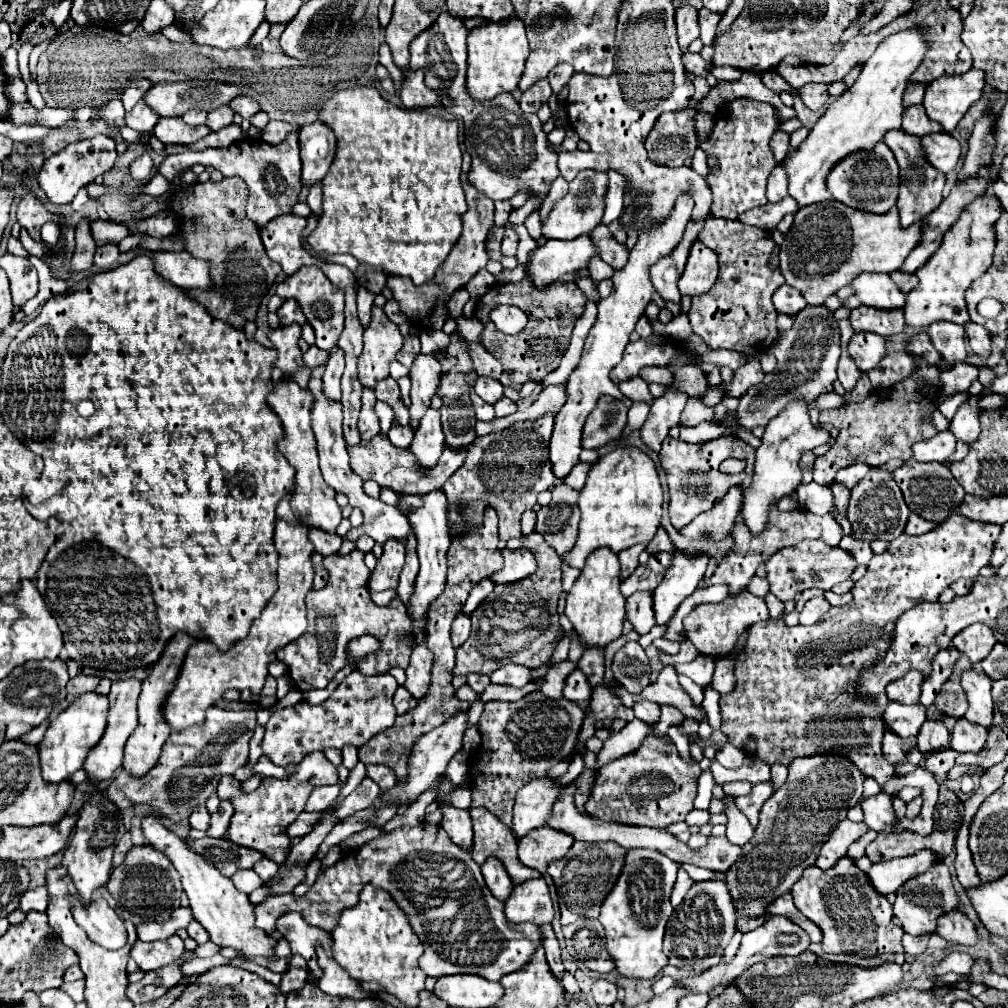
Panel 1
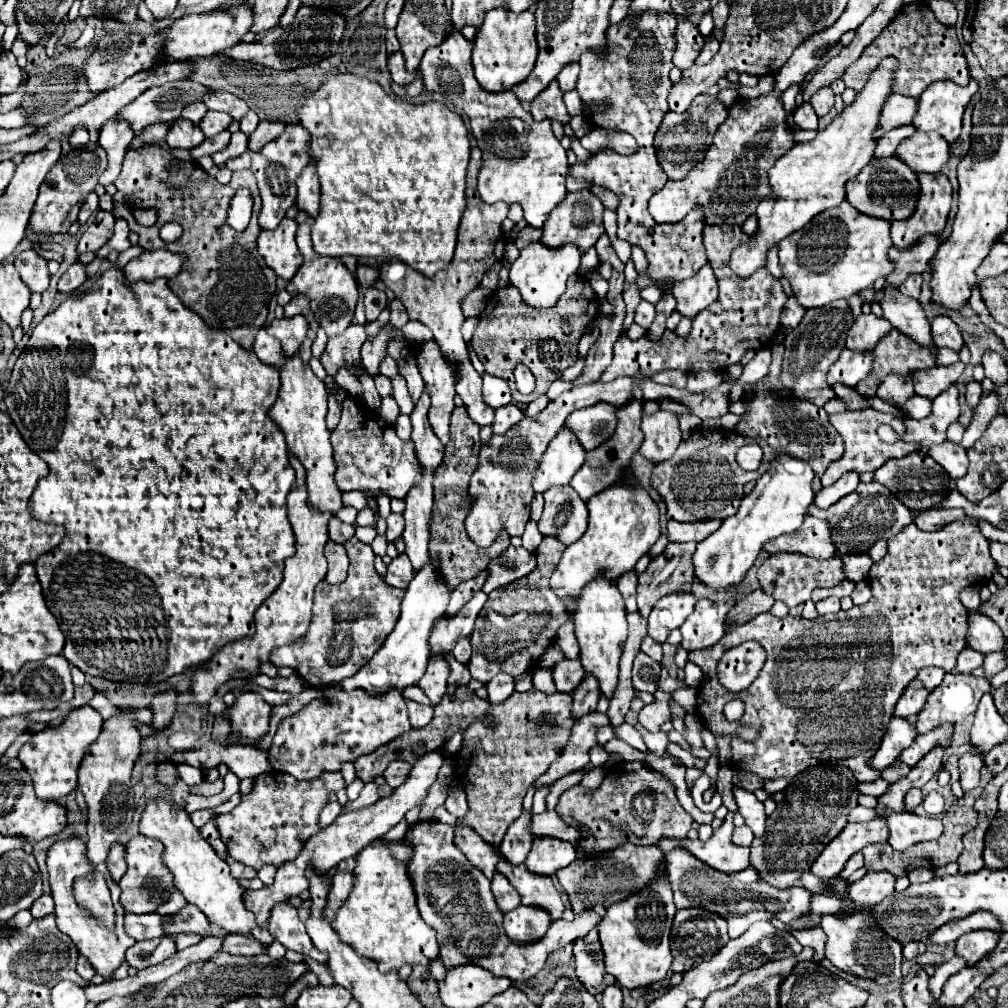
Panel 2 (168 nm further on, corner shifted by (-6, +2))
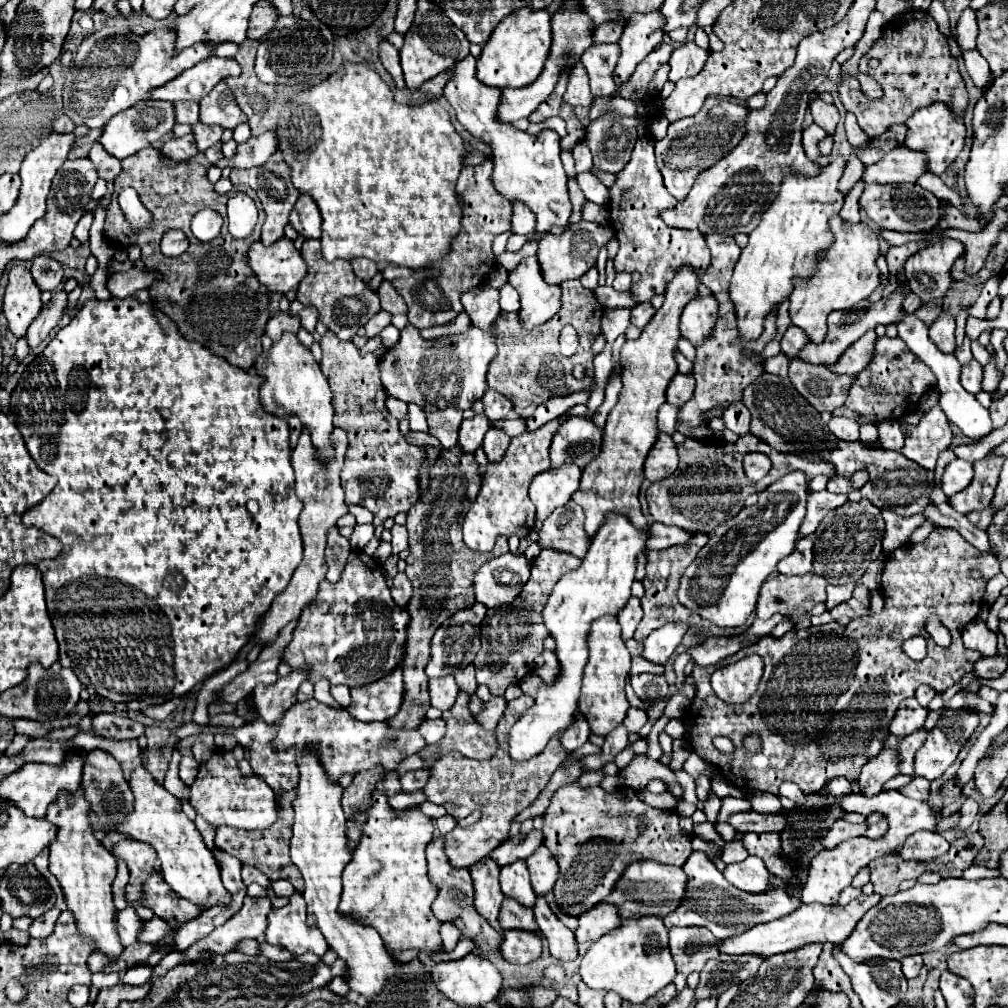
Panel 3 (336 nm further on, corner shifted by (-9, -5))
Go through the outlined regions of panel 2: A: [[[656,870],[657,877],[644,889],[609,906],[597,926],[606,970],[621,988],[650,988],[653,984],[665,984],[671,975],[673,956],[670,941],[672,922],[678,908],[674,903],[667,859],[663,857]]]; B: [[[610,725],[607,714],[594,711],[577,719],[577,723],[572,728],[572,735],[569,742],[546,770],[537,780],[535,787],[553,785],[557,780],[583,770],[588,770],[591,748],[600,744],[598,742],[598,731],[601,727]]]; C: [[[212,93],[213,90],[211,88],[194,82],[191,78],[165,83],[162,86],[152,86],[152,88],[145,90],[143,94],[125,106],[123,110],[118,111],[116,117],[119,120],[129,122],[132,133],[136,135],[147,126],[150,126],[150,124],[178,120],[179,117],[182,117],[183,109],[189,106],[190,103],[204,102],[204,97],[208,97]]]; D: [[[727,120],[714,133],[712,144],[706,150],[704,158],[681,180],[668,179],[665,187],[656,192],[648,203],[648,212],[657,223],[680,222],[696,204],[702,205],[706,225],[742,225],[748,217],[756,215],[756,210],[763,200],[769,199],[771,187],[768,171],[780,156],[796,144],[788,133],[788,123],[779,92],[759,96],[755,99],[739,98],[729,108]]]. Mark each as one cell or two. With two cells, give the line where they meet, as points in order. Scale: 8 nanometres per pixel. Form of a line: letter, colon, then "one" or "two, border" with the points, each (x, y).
A: one
B: one
C: one
D: one

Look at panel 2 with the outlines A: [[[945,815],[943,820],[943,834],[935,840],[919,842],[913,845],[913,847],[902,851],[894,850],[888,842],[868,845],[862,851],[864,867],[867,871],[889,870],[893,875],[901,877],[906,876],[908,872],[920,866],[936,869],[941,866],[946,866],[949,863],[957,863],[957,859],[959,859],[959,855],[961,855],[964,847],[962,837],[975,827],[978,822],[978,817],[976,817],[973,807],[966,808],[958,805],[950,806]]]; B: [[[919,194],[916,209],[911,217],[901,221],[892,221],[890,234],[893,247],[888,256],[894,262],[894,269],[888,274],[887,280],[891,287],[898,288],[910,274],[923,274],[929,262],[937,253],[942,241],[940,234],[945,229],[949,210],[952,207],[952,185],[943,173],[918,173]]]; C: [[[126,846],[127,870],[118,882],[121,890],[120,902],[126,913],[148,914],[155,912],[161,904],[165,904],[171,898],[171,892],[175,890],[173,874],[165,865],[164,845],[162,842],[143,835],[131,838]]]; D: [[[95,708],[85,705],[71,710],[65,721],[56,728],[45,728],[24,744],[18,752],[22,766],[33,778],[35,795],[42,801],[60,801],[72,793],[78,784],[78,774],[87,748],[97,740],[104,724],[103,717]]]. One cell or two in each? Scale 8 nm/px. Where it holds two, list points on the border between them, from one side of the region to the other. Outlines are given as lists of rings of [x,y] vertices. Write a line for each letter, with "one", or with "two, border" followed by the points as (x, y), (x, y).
A: one
B: two, border (939, 235), (936, 233), (925, 233), (905, 248), (893, 245)
C: one
D: one

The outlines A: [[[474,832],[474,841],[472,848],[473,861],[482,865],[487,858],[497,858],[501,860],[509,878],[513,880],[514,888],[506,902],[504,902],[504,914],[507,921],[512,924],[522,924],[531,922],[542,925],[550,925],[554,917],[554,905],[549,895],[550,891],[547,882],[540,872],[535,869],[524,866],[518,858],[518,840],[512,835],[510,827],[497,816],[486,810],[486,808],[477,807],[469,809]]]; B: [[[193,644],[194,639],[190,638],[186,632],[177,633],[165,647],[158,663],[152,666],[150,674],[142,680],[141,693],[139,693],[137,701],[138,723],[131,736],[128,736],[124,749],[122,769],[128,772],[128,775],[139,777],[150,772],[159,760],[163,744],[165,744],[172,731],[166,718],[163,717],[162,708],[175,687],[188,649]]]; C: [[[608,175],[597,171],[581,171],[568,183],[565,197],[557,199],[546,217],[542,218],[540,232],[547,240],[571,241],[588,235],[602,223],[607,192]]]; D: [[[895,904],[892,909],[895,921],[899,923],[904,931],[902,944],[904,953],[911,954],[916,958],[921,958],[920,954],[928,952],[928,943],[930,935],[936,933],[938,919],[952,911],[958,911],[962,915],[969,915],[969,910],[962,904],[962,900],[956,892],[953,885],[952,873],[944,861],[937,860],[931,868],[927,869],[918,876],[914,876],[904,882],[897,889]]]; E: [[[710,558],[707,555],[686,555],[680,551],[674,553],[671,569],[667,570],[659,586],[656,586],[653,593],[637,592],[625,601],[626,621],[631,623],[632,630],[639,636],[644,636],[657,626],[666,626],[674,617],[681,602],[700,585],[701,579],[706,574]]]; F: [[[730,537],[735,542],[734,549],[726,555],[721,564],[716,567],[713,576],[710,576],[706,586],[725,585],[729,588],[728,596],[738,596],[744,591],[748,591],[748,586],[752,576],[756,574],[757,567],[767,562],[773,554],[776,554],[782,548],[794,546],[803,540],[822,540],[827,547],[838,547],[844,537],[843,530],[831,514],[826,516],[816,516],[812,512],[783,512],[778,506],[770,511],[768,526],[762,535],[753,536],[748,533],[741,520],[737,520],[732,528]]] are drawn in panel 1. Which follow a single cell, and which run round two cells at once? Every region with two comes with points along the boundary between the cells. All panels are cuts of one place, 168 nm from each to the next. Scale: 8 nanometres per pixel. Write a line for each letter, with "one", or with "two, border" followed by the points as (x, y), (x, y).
A: two, border (541, 877), (529, 878), (522, 883), (514, 885)
B: one
C: one
D: two, border (904, 933), (920, 937), (924, 934), (929, 935)
E: two, border (652, 593), (651, 610), (656, 624)
F: one

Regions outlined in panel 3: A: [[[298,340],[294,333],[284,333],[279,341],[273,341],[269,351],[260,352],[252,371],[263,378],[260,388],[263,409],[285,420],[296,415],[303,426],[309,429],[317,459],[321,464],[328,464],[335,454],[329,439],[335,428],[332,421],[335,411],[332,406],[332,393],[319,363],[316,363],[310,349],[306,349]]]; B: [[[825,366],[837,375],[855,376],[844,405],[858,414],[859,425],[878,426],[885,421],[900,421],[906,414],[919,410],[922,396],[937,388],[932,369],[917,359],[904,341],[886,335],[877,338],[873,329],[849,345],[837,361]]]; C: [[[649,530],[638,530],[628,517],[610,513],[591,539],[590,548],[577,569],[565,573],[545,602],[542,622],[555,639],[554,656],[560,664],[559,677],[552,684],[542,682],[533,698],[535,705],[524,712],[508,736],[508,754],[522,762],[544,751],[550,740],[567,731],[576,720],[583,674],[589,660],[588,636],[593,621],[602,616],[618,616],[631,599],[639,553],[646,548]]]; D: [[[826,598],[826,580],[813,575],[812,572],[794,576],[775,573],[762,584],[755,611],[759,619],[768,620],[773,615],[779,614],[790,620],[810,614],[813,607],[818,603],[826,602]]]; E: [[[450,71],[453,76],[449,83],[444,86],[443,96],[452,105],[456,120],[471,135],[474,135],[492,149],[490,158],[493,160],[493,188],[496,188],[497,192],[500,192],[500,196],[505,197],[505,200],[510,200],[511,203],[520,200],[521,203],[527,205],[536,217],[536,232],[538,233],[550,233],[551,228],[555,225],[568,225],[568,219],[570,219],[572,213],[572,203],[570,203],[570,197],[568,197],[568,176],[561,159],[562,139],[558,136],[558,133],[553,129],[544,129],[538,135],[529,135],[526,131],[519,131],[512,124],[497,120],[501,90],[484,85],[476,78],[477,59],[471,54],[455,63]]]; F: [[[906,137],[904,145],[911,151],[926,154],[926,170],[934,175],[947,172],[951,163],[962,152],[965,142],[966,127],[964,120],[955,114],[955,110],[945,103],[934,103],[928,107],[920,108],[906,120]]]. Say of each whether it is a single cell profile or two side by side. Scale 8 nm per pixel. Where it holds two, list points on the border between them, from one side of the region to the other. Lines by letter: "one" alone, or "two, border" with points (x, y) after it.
A: one
B: two, border (877, 338), (873, 346), (871, 359), (855, 376)
C: one
D: one
E: one
F: one

